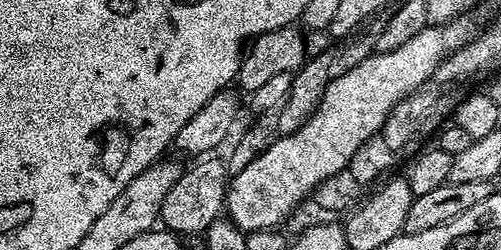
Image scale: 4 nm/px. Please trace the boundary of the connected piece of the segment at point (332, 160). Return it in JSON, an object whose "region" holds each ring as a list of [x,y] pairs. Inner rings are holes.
{"region":[[[460,19],[448,20],[445,24],[431,24],[421,29],[404,45],[397,46],[389,53],[376,51],[369,54],[361,62],[357,62],[353,70],[329,82],[315,113],[296,132],[273,139],[245,170],[230,177],[225,205],[226,219],[232,220],[244,234],[266,228],[278,229],[279,223],[286,216],[290,217],[304,203],[303,199],[306,196],[308,199],[314,193],[316,186],[325,182],[325,178],[344,171],[358,148],[371,137],[382,133],[386,120],[391,116],[391,109],[398,106],[411,92],[419,90],[444,59],[466,46],[468,38],[467,26]]]}

